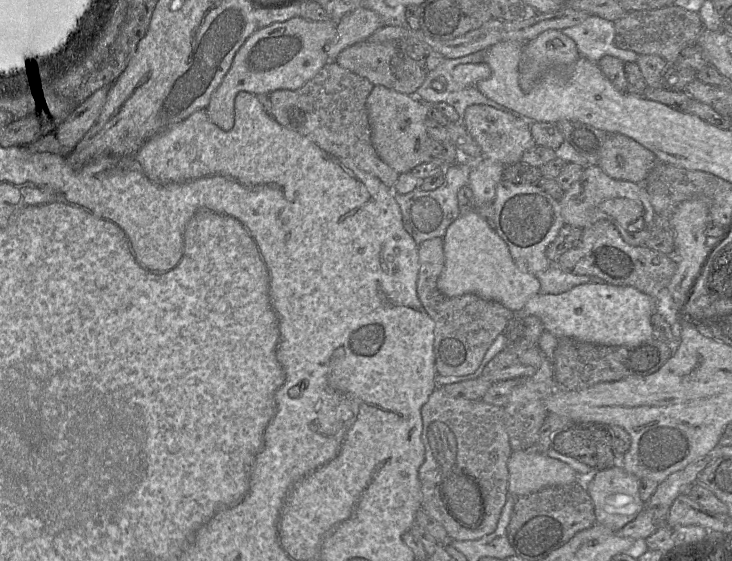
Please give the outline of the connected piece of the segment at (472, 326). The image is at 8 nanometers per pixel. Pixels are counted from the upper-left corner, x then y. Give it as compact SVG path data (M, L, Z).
M443 237L428 239L419 244L418 256L417 295L435 323L433 347L436 372L441 376L472 374L479 368L497 336L504 333L515 313L498 302L484 299L476 294L448 297L439 291L437 281L445 264Z

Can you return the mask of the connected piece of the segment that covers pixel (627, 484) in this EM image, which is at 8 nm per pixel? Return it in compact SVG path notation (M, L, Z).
M612 466L602 469L587 479L585 483L586 490L594 504L596 523L617 532L627 523L634 520L645 508L645 503L641 500L639 495L640 479L626 472L623 468Z

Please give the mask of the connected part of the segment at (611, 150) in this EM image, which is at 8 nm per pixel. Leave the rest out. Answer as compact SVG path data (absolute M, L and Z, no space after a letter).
M611 133L606 135L597 165L611 178L644 184L656 163L650 150L625 135Z

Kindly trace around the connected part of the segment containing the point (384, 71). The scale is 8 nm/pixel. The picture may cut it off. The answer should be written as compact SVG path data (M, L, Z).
M414 39L383 43L361 42L342 50L335 62L342 68L369 80L374 86L385 86L397 92L414 95L426 74L445 58L429 45Z

